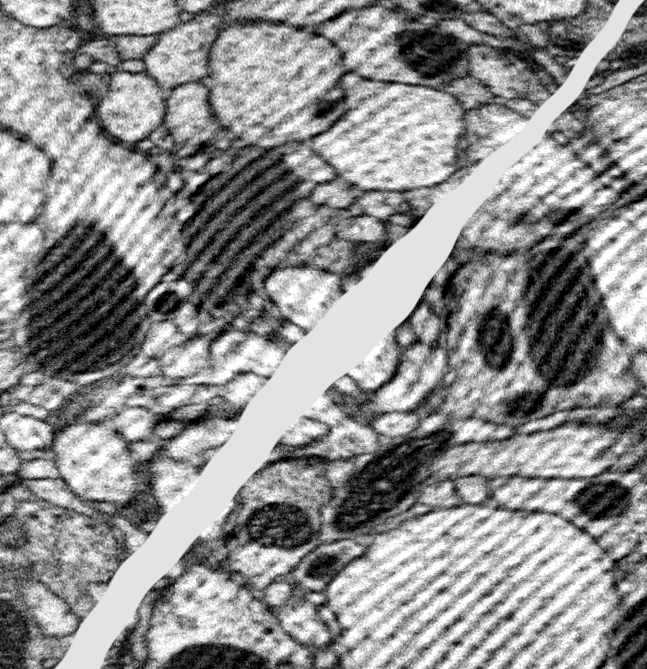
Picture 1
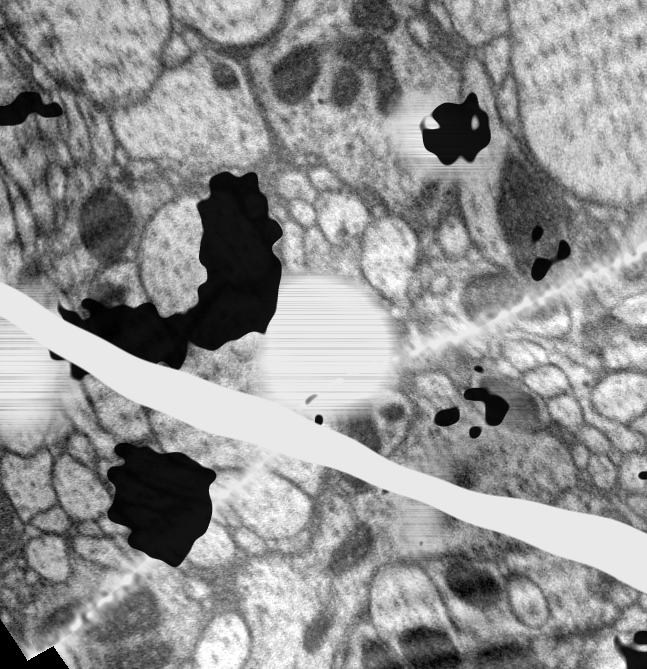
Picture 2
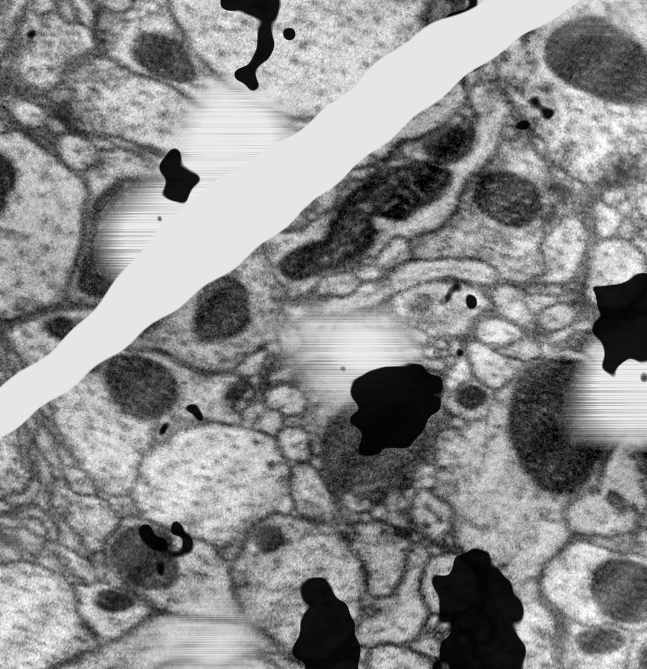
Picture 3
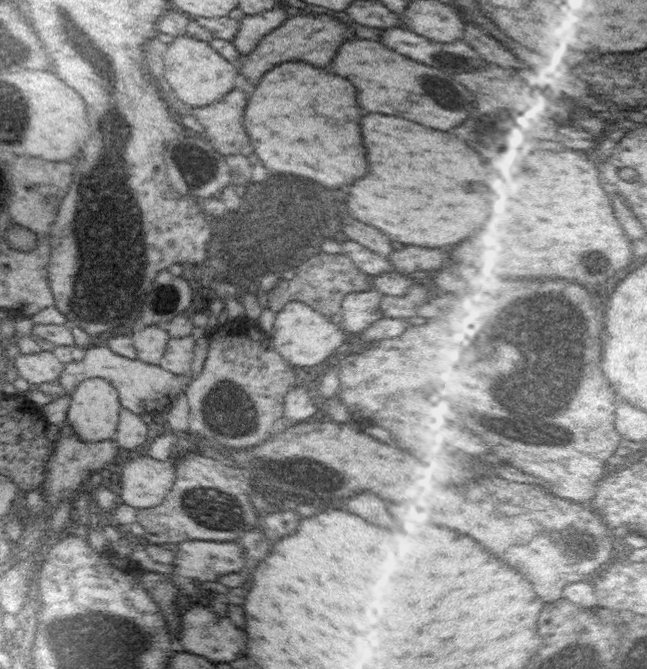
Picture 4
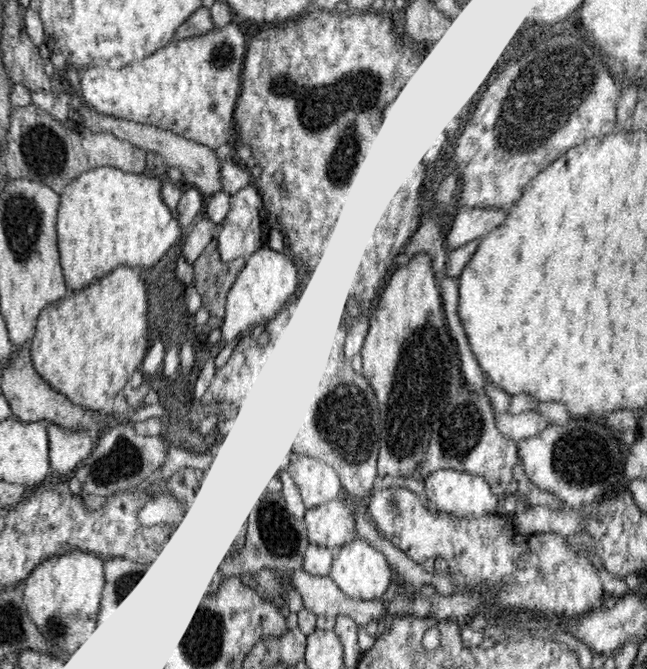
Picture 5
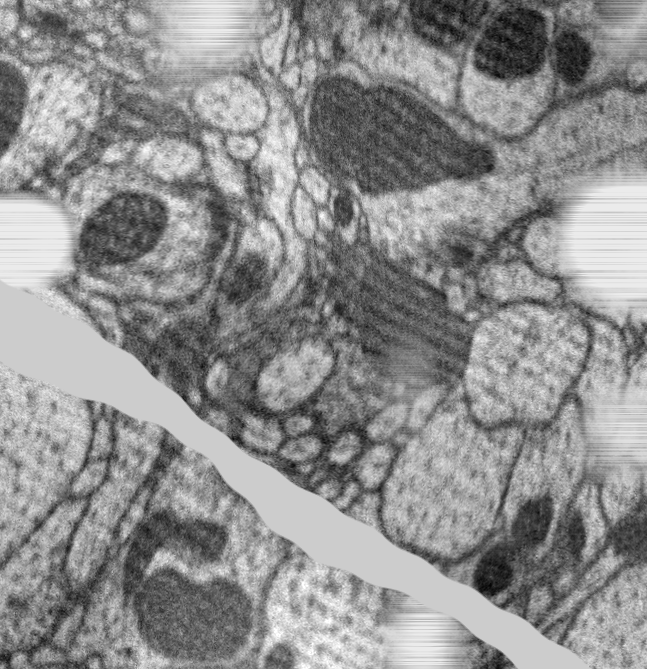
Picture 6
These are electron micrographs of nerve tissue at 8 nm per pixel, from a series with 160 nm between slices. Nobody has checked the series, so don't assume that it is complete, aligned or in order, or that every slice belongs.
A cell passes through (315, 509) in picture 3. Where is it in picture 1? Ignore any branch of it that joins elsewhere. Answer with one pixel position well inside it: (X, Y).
(301, 160)

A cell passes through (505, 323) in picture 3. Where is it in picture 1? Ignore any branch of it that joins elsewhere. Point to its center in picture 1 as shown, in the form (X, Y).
(184, 361)

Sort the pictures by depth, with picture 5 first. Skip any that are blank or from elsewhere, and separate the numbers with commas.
5, 2, 4, 6, 1, 3

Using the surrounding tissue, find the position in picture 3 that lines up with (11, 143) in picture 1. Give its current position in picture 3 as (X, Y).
(565, 600)

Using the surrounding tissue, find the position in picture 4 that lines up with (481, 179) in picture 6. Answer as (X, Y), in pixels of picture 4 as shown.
(131, 141)

